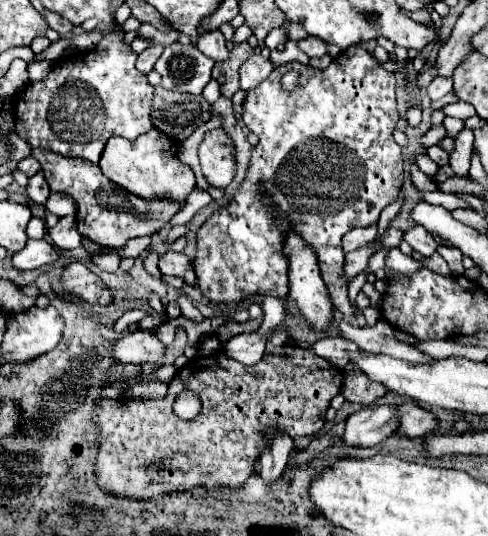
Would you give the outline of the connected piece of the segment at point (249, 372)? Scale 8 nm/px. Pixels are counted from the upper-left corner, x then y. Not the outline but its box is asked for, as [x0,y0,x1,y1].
[91,345,343,500]

